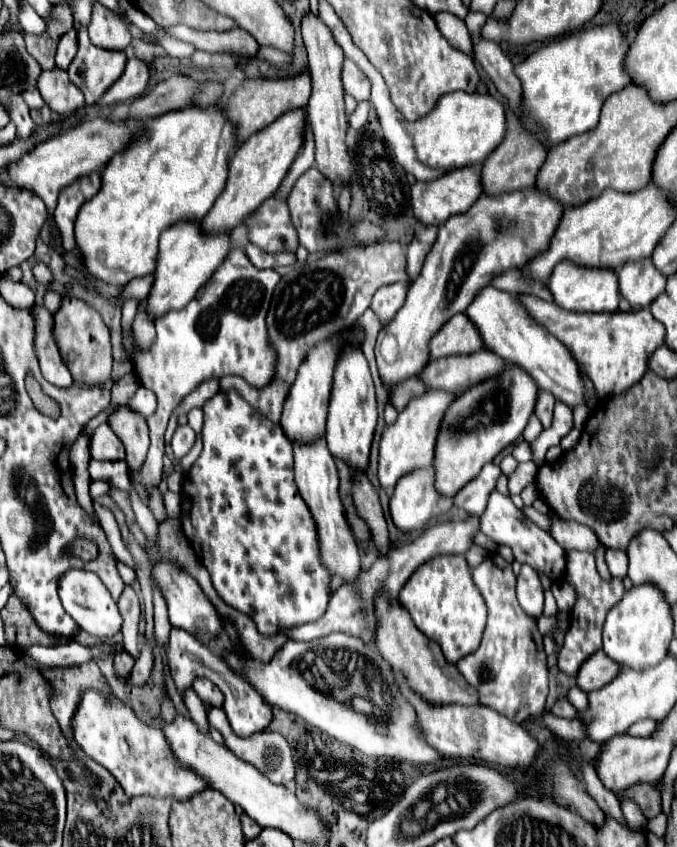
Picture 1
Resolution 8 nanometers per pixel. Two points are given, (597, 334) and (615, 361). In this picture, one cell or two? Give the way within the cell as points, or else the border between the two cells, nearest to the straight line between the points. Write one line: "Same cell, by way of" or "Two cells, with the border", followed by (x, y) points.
Same cell, by way of (603, 349)

